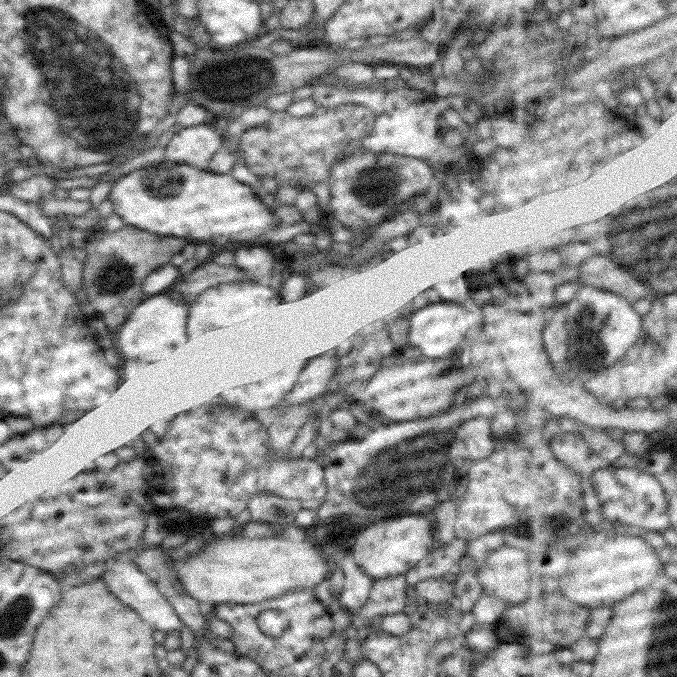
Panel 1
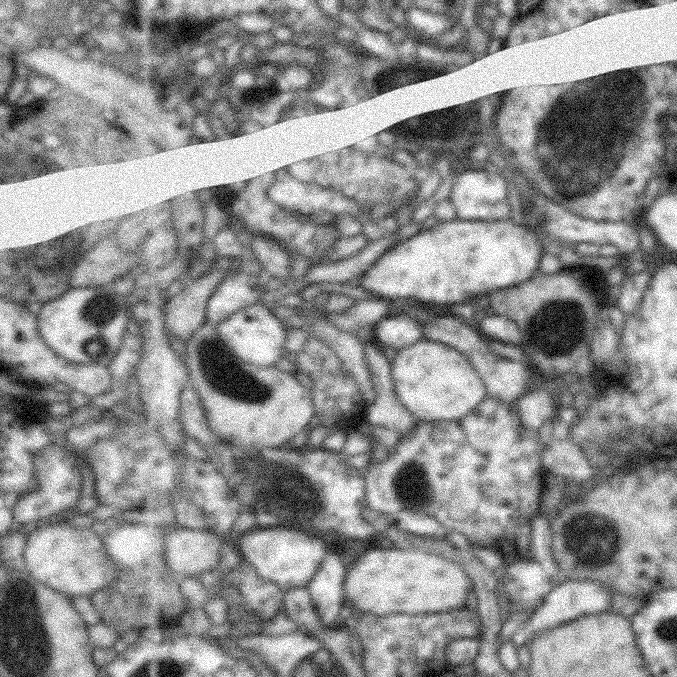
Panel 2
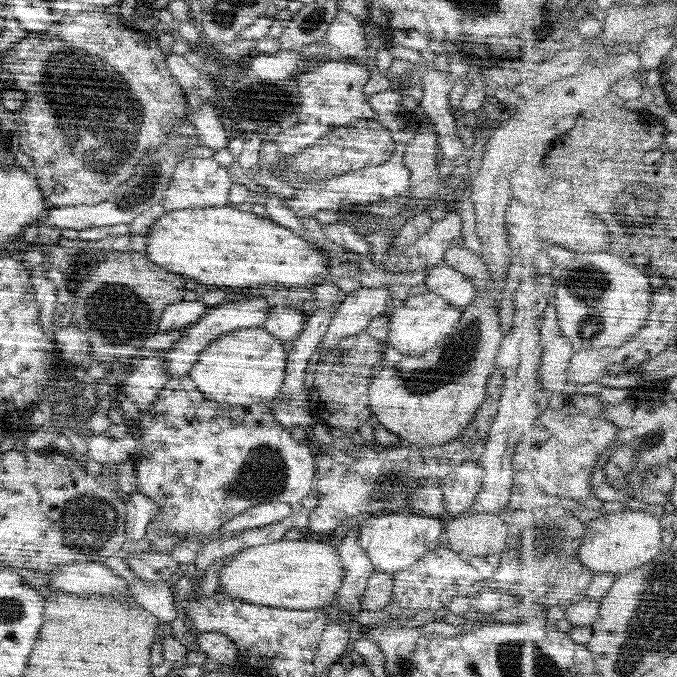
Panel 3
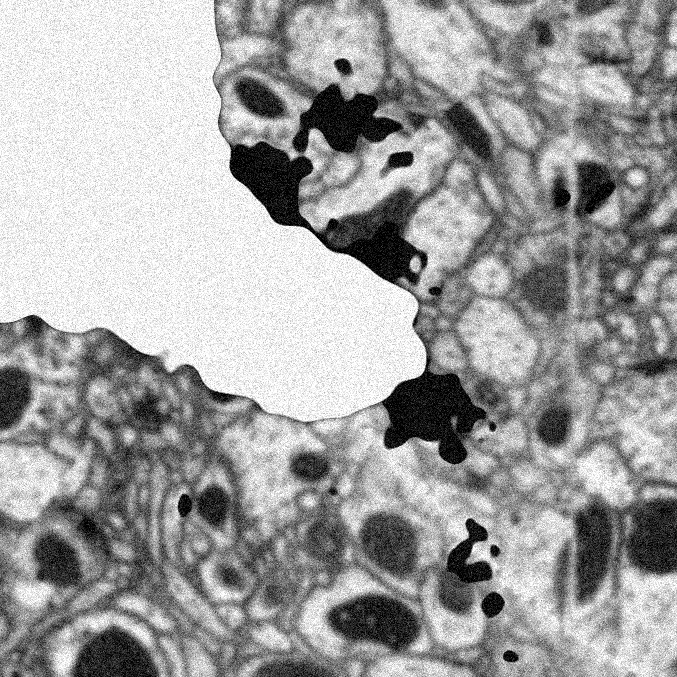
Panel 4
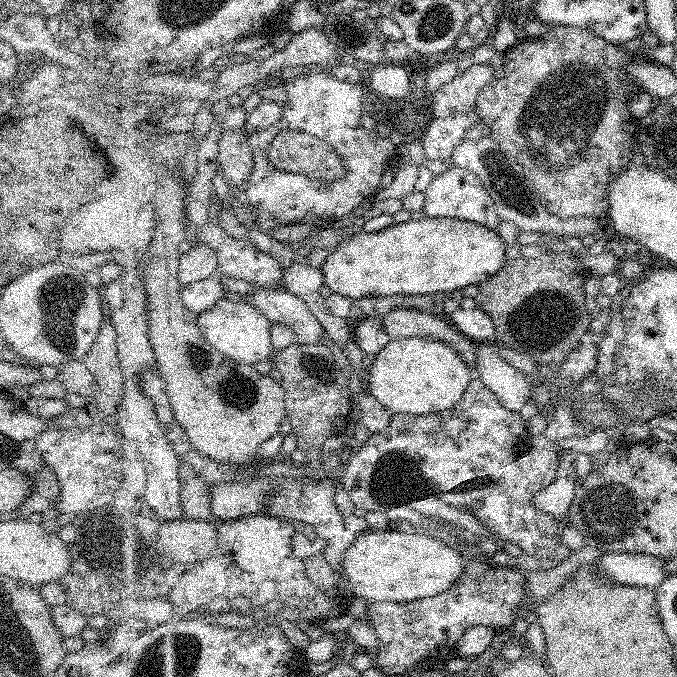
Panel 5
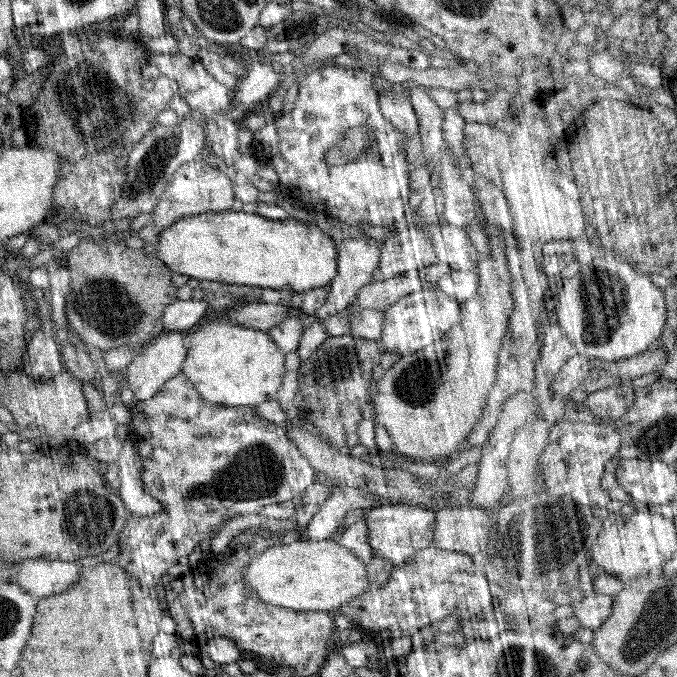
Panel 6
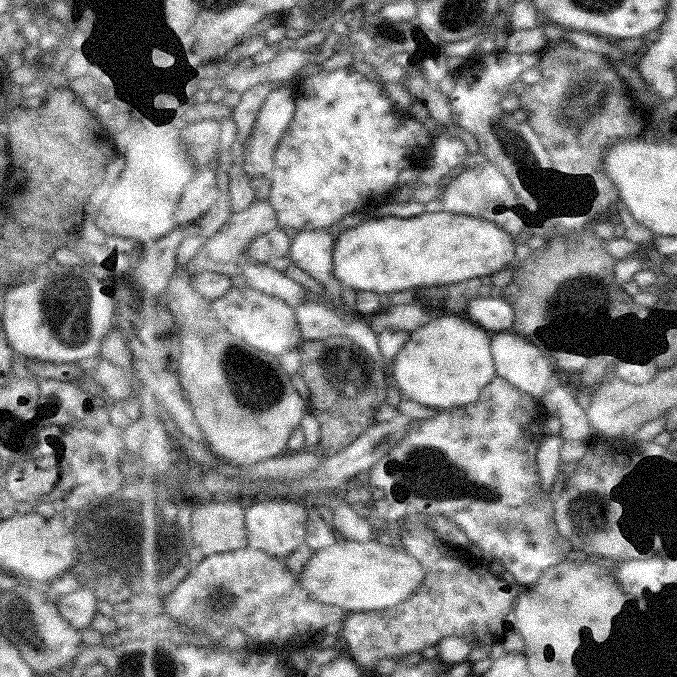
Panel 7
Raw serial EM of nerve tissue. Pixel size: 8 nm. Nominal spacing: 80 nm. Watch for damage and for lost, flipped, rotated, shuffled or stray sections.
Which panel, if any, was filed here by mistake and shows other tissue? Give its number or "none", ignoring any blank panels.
4

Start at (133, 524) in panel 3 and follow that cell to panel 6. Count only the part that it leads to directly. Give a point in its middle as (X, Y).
(137, 503)

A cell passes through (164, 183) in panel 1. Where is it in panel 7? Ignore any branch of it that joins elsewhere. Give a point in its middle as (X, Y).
(384, 255)

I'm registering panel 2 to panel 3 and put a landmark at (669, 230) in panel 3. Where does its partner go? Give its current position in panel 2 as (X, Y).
(15, 264)

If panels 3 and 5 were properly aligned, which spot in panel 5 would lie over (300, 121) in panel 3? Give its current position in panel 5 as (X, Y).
(356, 130)

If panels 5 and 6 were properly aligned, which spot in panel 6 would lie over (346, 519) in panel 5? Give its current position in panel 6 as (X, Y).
(310, 510)

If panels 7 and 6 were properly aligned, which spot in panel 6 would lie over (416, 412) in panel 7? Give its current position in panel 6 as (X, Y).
(260, 412)

